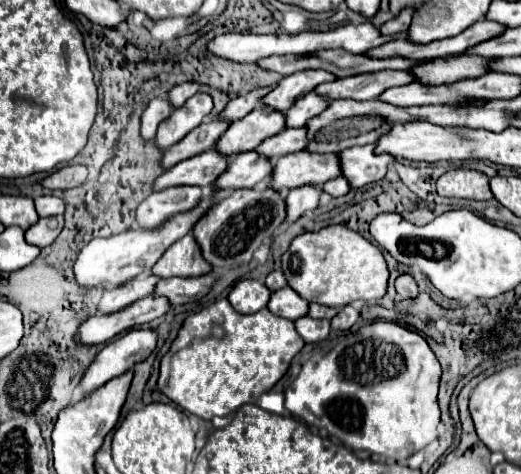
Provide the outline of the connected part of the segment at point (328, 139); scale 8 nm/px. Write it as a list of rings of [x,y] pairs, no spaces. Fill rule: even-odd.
[[[338,99],[338,101],[330,101],[330,105],[326,107],[326,111],[322,111],[322,115],[316,115],[314,119],[310,119],[310,123],[306,123],[308,129],[308,145],[306,151],[310,153],[340,153],[348,147],[354,145],[368,145],[374,143],[382,133],[386,133],[390,129],[390,123],[398,121],[398,107],[390,105],[390,103],[382,103],[378,99],[372,101],[352,101],[352,99]],[[360,117],[382,117],[382,123],[376,129],[364,131],[360,133]]]

